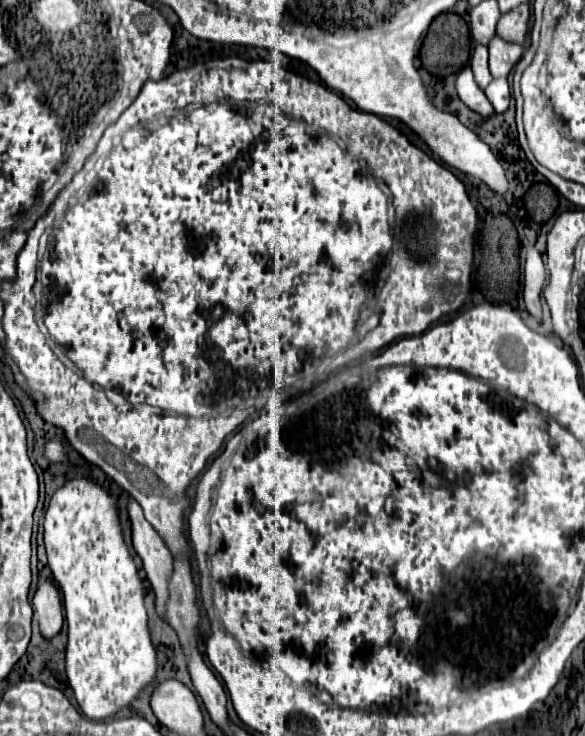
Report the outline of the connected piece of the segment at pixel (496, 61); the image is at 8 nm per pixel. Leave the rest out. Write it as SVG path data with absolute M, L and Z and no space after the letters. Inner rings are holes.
M498 35L490 41L490 73L492 77L506 77L522 55L522 47L502 41Z

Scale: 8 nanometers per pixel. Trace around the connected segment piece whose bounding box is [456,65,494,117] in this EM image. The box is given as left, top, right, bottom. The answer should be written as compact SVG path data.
M466 65L466 69L462 69L456 77L456 91L458 91L458 97L460 101L470 107L472 111L480 113L482 117L488 117L494 113L494 107L490 105L488 97L484 95L484 91L476 85L474 81L474 75L472 75L472 69Z

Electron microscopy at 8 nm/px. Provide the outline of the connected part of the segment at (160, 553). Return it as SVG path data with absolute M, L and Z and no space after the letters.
M128 495L128 517L132 523L132 545L144 563L146 577L156 593L156 609L164 617L164 605L168 599L168 577L172 571L172 553L158 535L158 531L144 519L142 507Z

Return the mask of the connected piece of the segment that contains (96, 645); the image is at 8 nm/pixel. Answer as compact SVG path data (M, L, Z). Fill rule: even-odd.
M72 479L50 499L44 517L44 543L52 577L64 599L68 621L66 675L76 701L90 719L106 719L126 707L156 675L156 651L148 635L148 615L144 607L142 581L130 557L118 521L118 509L108 491L86 479Z

